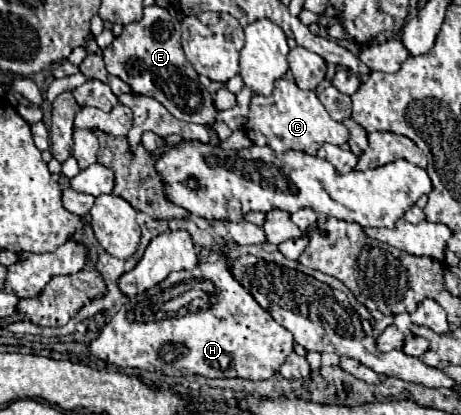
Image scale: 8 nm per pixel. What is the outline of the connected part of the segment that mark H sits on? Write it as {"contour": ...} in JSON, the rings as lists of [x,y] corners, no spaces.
{"contour":[[[219,254],[217,262],[201,262],[193,270],[179,270],[169,274],[155,288],[131,296],[127,304],[111,318],[101,334],[87,344],[91,356],[115,364],[119,368],[139,368],[169,376],[205,376],[205,378],[271,378],[285,358],[293,352],[293,334],[273,320],[257,300],[237,282],[231,272],[227,254]]]}

